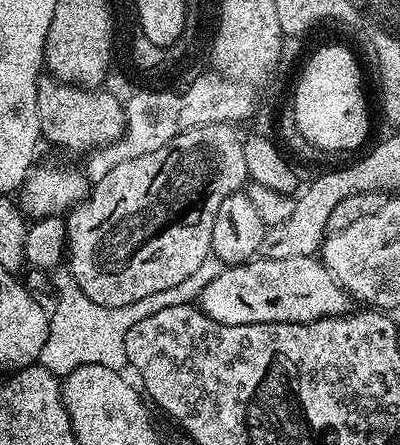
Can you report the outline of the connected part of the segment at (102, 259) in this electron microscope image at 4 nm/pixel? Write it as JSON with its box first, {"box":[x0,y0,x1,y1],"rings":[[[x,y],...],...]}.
{"box":[65,123,248,306],"rings":[[[210,123],[189,129],[173,137],[169,145],[145,153],[145,157],[121,161],[117,169],[109,169],[109,173],[90,188],[82,203],[70,208],[66,216],[65,263],[85,297],[101,306],[133,305],[141,297],[180,284],[201,267],[201,261],[211,254],[213,221],[217,209],[221,209],[221,201],[248,182],[243,139],[235,131],[236,128],[229,123]]]}

